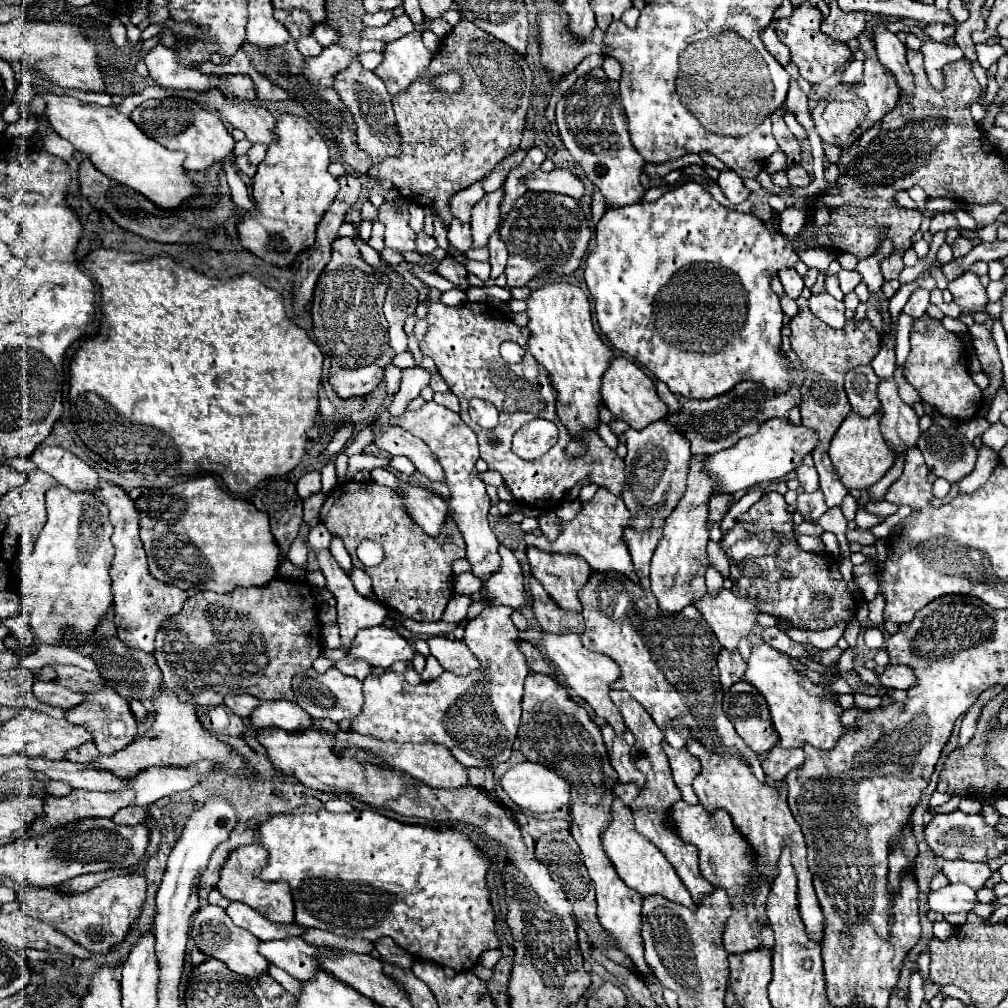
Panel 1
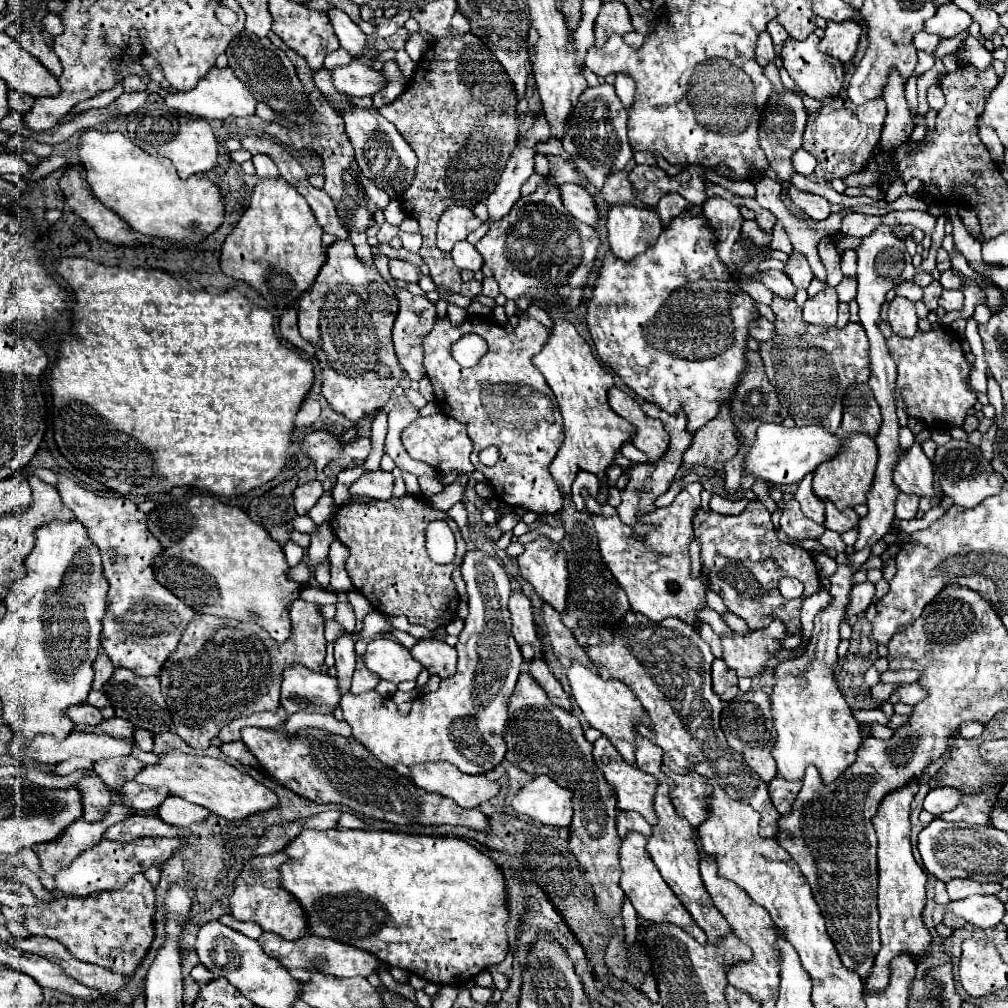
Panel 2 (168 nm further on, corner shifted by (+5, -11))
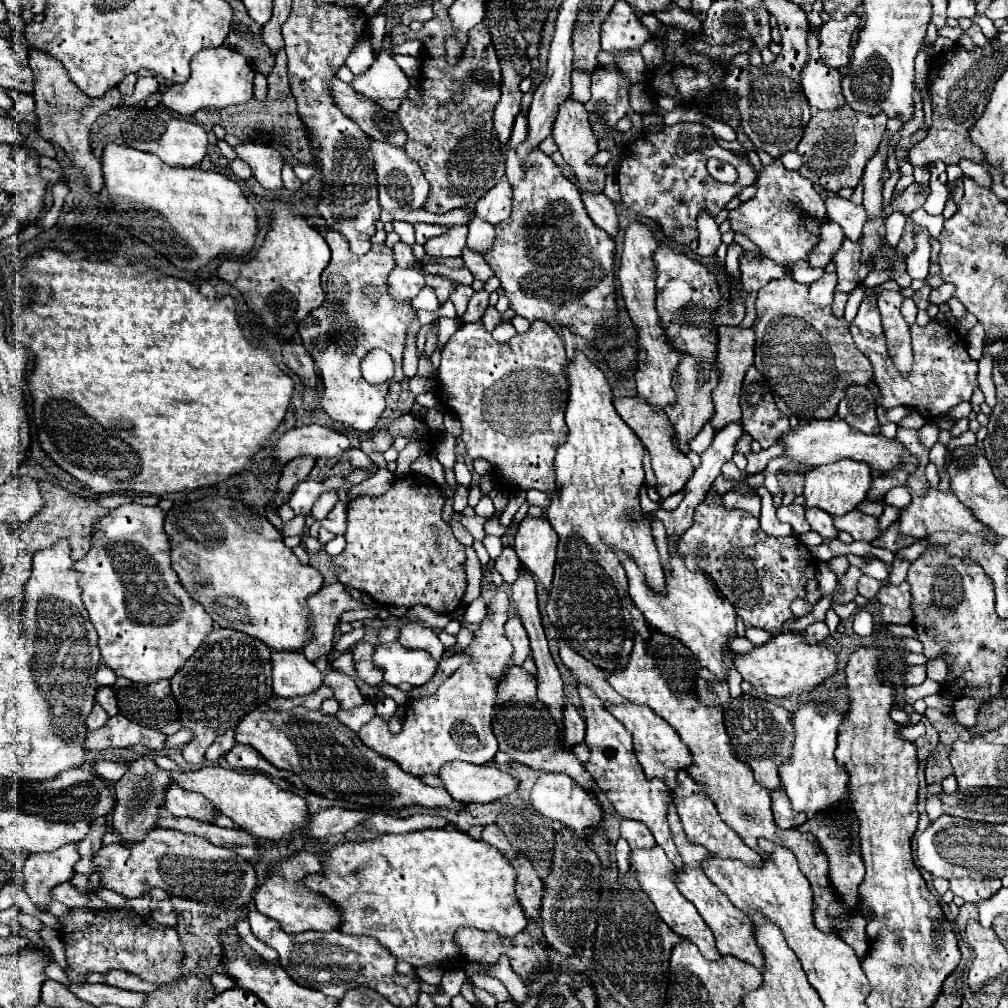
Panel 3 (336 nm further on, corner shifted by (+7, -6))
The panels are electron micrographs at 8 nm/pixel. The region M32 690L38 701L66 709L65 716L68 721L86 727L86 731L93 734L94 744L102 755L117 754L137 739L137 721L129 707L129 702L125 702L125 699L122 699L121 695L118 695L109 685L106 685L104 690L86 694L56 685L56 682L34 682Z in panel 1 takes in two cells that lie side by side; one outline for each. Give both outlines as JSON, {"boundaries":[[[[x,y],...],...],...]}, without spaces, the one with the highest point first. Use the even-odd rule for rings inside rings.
{"boundaries":[[[[34,682],[32,690],[38,701],[63,709],[73,709],[88,700],[88,694],[56,685],[56,682]]],[[[106,685],[104,690],[89,693],[87,702],[81,703],[80,706],[66,709],[65,716],[68,721],[83,725],[86,731],[93,734],[94,744],[102,755],[117,754],[137,739],[137,721],[129,707],[129,702],[125,702],[125,699],[122,699],[121,695],[118,695],[109,685]]]]}

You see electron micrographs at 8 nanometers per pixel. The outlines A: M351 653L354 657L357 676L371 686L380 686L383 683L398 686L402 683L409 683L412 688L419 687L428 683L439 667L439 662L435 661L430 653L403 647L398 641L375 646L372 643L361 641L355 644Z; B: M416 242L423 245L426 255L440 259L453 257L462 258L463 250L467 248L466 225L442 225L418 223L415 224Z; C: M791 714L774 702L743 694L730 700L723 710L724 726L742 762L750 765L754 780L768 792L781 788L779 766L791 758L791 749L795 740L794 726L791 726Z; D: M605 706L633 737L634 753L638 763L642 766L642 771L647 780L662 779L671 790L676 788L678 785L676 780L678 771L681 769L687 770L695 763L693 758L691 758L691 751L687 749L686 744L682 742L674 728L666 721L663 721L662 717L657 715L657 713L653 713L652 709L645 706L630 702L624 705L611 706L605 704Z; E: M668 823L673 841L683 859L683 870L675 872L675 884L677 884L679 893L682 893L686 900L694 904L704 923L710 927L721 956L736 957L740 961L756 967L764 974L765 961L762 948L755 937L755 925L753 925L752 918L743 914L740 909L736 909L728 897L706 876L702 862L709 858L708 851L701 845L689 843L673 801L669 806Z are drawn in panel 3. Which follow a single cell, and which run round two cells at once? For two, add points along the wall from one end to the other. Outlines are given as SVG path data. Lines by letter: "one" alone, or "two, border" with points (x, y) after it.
A: two, border (375, 646), (372, 659), (382, 670), (382, 680), (384, 682)
B: two, border (449, 227), (442, 234), (431, 237), (423, 246)
C: one
D: one
E: one

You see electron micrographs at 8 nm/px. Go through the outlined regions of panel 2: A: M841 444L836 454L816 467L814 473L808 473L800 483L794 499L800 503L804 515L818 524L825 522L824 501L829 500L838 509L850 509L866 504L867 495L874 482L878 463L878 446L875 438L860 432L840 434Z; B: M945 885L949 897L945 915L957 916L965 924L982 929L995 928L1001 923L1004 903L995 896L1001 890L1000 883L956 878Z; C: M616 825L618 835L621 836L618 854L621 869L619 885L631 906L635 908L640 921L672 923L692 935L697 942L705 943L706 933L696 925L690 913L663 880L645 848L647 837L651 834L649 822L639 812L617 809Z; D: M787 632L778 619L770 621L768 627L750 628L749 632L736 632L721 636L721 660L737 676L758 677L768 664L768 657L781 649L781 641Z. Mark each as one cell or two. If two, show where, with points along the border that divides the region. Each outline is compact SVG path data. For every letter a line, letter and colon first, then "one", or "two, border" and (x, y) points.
A: two, border (813, 473), (812, 491), (823, 501)
B: two, border (994, 895), (973, 894), (949, 900)
C: two, border (621, 837), (631, 830), (638, 831), (646, 837)
D: one

